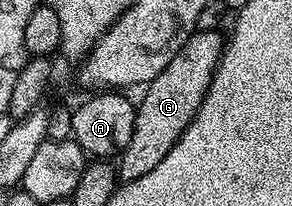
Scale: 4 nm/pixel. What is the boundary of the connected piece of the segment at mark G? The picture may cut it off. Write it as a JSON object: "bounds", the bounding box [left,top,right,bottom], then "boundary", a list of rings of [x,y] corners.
{"bounds":[118,30,226,183],"boundary":[[[197,30],[186,40],[186,44],[182,44],[182,48],[178,48],[178,56],[174,56],[174,60],[170,60],[170,64],[166,64],[166,68],[158,72],[154,81],[143,87],[144,95],[138,98],[134,116],[134,132],[130,136],[130,144],[126,144],[126,148],[118,155],[118,178],[121,183],[133,182],[138,180],[138,176],[146,176],[146,172],[152,171],[166,157],[166,152],[174,148],[174,144],[180,139],[182,132],[186,132],[198,108],[204,103],[204,97],[208,94],[225,45],[226,38],[220,30]]]}

